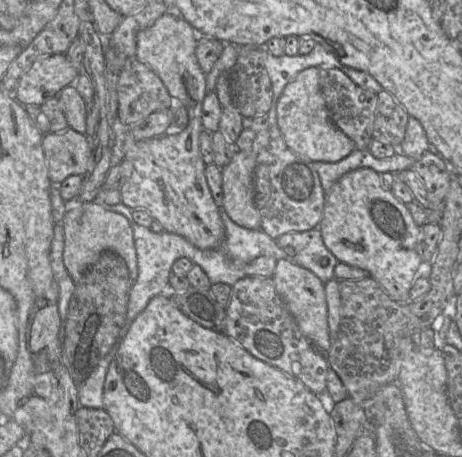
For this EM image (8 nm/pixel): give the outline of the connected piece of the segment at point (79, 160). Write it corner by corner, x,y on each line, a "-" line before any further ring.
70,127
59,133
43,134
42,147
49,179
55,185
60,185
70,175
84,176
90,167
92,140

